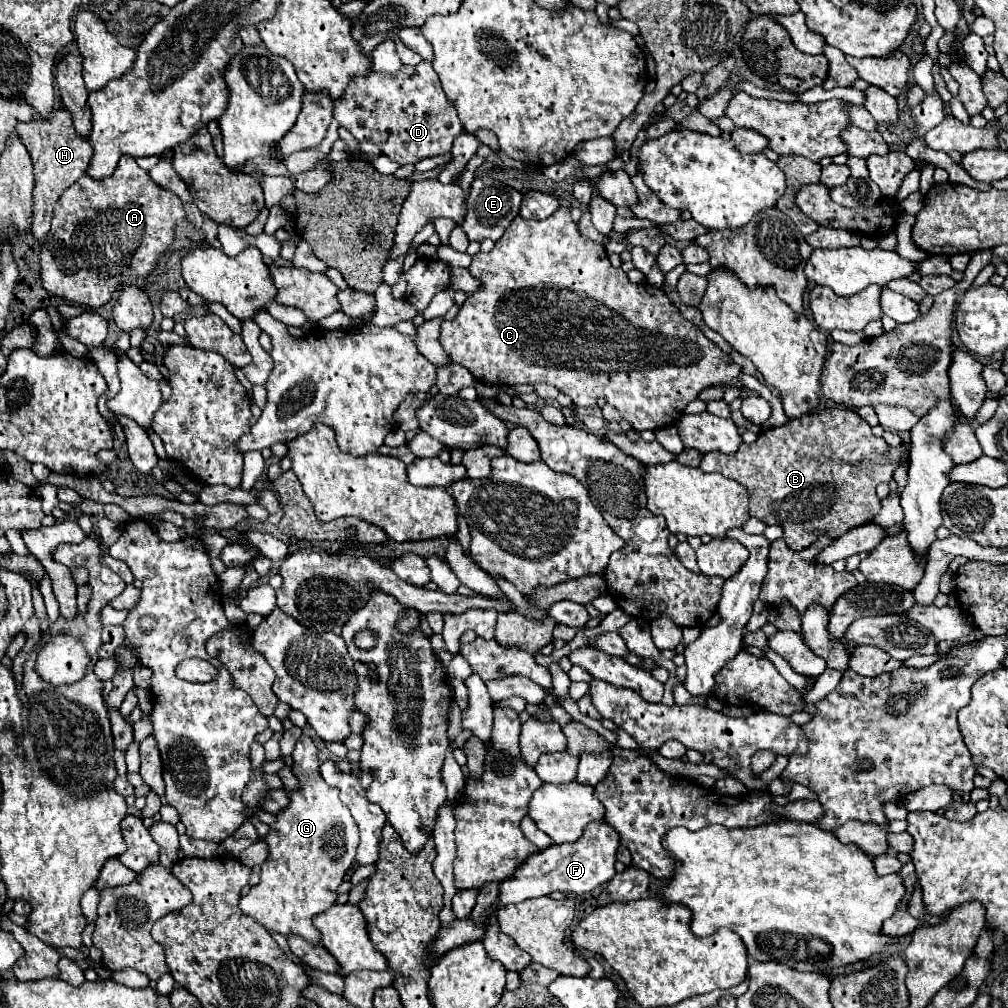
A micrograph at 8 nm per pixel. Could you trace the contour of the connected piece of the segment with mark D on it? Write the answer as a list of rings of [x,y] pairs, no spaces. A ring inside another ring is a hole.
[[[430,62],[402,66],[396,74],[370,72],[366,78],[354,78],[350,90],[334,104],[334,118],[358,142],[374,142],[400,166],[414,166],[428,156],[450,152],[454,138],[464,130]]]

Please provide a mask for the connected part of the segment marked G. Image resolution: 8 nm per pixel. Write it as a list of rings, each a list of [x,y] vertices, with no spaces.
[[[302,734],[296,742],[296,750],[292,752],[294,758],[294,772],[300,780],[300,792],[290,794],[290,806],[278,814],[278,820],[270,826],[270,834],[264,836],[264,840],[270,846],[270,856],[262,864],[260,882],[250,888],[248,894],[240,900],[240,910],[254,918],[260,926],[264,926],[268,932],[278,932],[282,936],[300,936],[306,942],[314,946],[322,946],[320,932],[312,924],[312,918],[328,908],[332,908],[338,900],[338,886],[342,884],[350,864],[354,862],[356,848],[358,848],[358,826],[350,814],[350,810],[342,804],[338,798],[338,790],[334,786],[328,786],[320,776],[320,762],[318,762],[318,748],[314,740],[306,734]]]

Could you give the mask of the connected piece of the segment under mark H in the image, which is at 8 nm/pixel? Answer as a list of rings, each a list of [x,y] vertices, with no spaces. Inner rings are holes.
[[[56,110],[50,114],[50,118],[36,118],[34,122],[18,126],[18,136],[32,156],[34,176],[36,176],[32,234],[40,244],[44,244],[44,240],[50,232],[54,202],[60,198],[60,194],[68,186],[72,186],[82,174],[86,174],[86,168],[92,158],[92,146],[76,134],[68,110]]]

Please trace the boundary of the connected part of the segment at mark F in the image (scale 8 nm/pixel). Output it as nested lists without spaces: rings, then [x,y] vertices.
[[[590,822],[590,826],[586,826],[578,842],[560,844],[560,846],[554,844],[542,850],[540,854],[534,854],[528,862],[524,862],[524,866],[518,868],[518,872],[510,880],[502,882],[498,906],[522,902],[528,898],[548,896],[550,892],[556,892],[556,890],[584,894],[606,884],[616,874],[614,862],[616,862],[618,844],[620,844],[620,838],[614,828],[606,826],[606,822]]]

